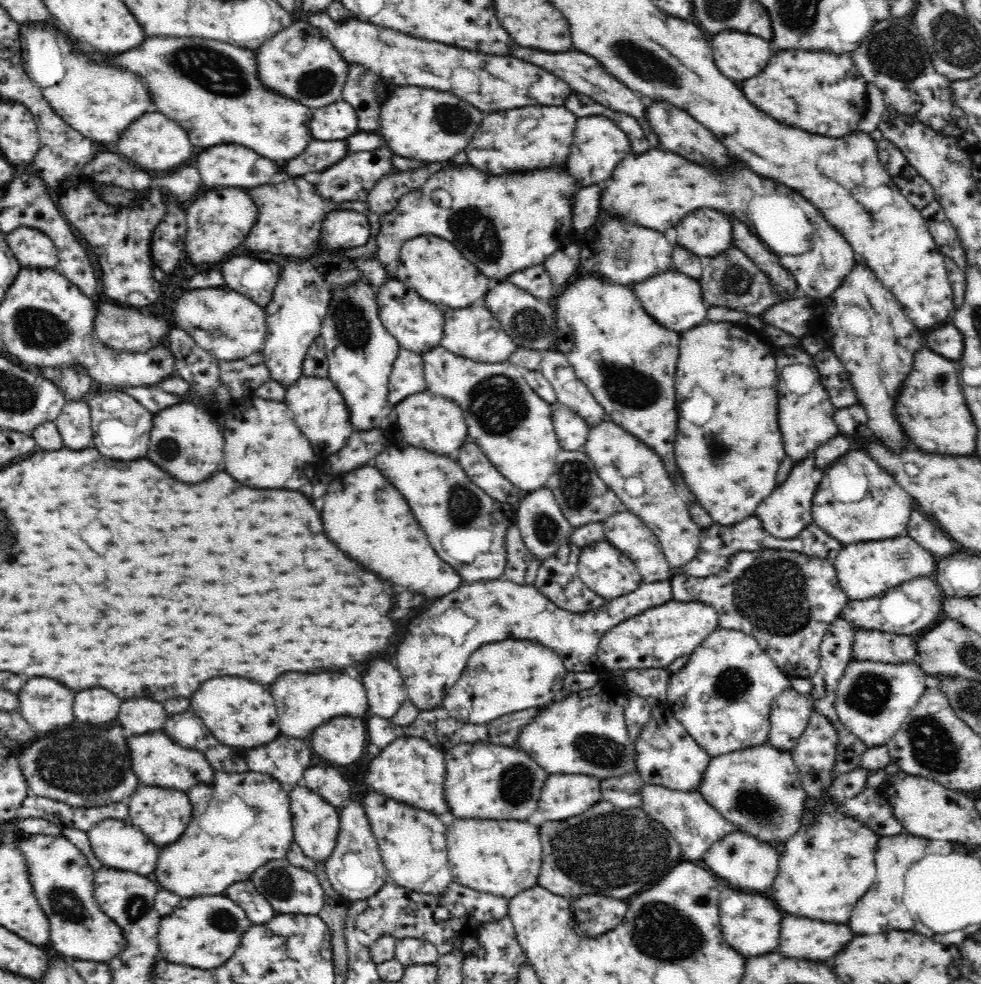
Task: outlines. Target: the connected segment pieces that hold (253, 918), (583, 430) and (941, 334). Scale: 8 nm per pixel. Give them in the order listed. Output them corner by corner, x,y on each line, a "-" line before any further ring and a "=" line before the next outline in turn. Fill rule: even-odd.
238,882
226,890
226,896
234,898
234,902
241,906
248,916
248,919
254,925
268,923
276,915
272,905
250,884
-
236,888
240,888
236,892
=
560,401
551,404
554,408
553,423
556,428
556,437
560,440
560,446
564,450
576,450
584,446
590,426
568,406
564,406
=
947,321
928,334
926,346
931,351
948,358
950,361
960,363
964,341
960,331
950,321

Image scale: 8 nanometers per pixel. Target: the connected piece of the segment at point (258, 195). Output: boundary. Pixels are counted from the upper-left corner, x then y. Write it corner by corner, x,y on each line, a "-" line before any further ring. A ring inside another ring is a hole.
290,177
282,184
260,185
247,188
245,191
253,198
258,209
257,221
242,241
248,251
310,258
318,250
322,222
326,214
336,210
353,210
368,217
372,238
362,246
345,250
344,257
354,260
377,256
376,238
380,232
383,216
372,212
367,201
332,202
327,198
322,198
317,187
302,177

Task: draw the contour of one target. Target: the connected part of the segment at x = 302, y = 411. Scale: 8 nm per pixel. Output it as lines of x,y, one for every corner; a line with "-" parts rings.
300,376
294,384
286,387
284,402
294,415
294,420
302,434
310,440
310,446
320,456
330,456
344,448
348,438
355,432
350,424
350,413
348,412
344,397
340,394
336,385
329,378
318,376

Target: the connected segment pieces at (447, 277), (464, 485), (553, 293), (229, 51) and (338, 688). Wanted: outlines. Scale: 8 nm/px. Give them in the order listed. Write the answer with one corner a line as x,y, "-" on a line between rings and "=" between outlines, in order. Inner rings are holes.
418,235
407,240
399,250
399,265
393,274
395,280
414,289
421,298
435,305
450,309
462,309
482,303
490,278
482,276
461,251
445,238
434,235
=
388,446
378,458
374,466
386,474
386,478
404,494
408,500
416,520
420,522
422,530
428,534
428,541
438,556
456,569
464,582
478,582
496,580
505,574
507,550
505,547
505,532
516,521
516,509
510,503
502,503
488,496
479,486
476,486
460,465
454,462
454,457
442,456
435,452
414,448
396,448
-
458,528
476,528
476,530
490,530
492,532
490,547
486,554
486,564
468,564
452,558
450,552
444,550
442,540
446,534
=
538,264
534,266
534,268
526,268
526,270
522,270
522,272
514,272
510,278
506,277
504,280
512,282
512,284
515,284
518,286
518,288
526,290
526,292
529,292
540,300
542,300
542,298
552,298
552,300
548,300
551,302
555,301
556,298
560,296
561,292
565,289
566,286
565,283
560,284
558,288
553,288
553,284
550,282
550,276
546,274
546,270
544,270
543,264
=
146,38
142,46
107,58
112,66
120,66
137,74
149,90
154,101
153,110
166,114
178,122
188,134
194,146
210,148
216,144
240,144
270,160
290,160
304,152
307,144
314,139
309,126
313,109
275,92
266,90
258,80
257,55
254,50
236,48
224,42
210,42
207,38
=
318,672
318,674
284,674
278,678
274,686
274,700
276,700
279,727
281,735
286,737
306,738
314,729
328,722
334,716
352,716
352,718
366,718
368,712
368,698
364,686
358,680
352,680
344,672
-
278,690
286,694
276,694

